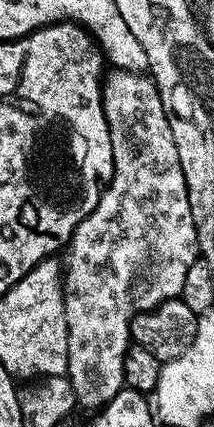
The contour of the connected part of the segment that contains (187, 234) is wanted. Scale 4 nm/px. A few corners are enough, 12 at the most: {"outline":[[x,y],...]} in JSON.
{"outline":[[151,76],[102,92],[112,177],[62,257],[66,378],[125,388],[133,317],[198,260]]}

